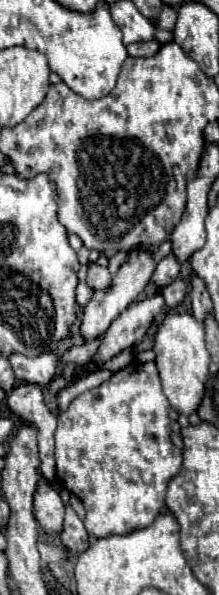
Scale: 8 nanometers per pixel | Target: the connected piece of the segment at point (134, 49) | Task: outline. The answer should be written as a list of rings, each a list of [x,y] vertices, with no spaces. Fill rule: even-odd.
[[[147,40],[147,42],[133,42],[127,46],[129,56],[153,56],[159,50],[159,42],[157,40]]]

